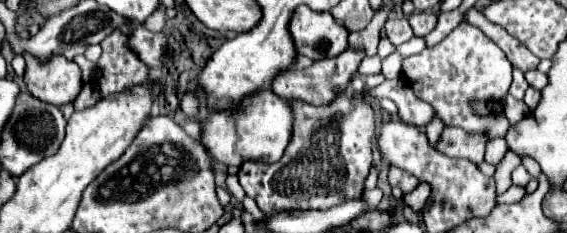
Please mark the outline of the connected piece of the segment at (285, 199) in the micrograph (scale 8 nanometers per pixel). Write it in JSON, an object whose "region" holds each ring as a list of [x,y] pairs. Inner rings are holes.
{"region":[[[343,88],[327,106],[311,106],[301,100],[287,102],[295,112],[291,144],[287,144],[283,158],[275,164],[247,160],[247,164],[239,168],[243,190],[269,216],[297,206],[327,210],[343,204],[343,200],[363,196],[375,140],[375,110],[367,102],[367,96]]]}

